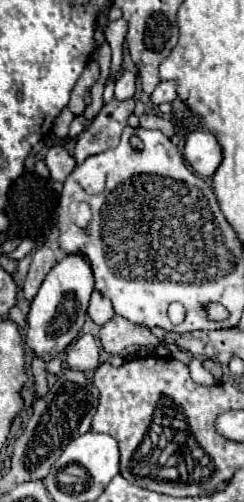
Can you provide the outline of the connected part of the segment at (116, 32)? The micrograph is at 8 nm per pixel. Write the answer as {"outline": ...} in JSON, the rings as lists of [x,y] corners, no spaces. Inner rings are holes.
{"outline":[[[123,19],[119,21],[113,21],[105,27],[105,39],[107,43],[111,45],[111,51],[113,51],[113,59],[111,59],[111,73],[117,75],[119,73],[119,65],[121,65],[121,47],[123,47],[123,41],[125,41],[125,33],[127,33],[127,25]]]}

